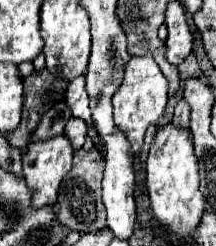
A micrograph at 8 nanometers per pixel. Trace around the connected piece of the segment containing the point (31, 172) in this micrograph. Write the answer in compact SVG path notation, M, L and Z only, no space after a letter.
M64 135L36 141L22 155L24 179L32 189L32 207L54 207L62 179L72 169L70 141Z

